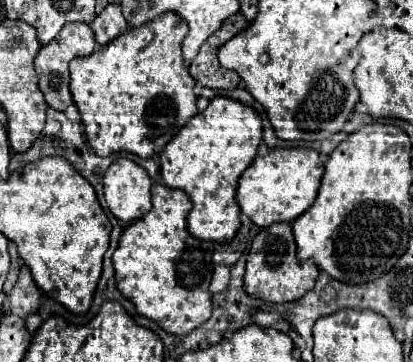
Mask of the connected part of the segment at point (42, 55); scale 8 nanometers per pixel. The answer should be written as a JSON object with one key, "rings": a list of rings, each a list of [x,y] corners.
{"rings":[[[72,22],[66,24],[60,34],[46,46],[40,48],[36,60],[34,60],[34,70],[38,74],[38,86],[46,98],[46,104],[56,108],[56,110],[66,110],[72,104],[72,94],[70,94],[70,72],[68,72],[68,64],[72,58],[78,56],[88,56],[92,54],[96,48],[96,40],[94,40],[94,32],[88,24],[84,22]]]}

